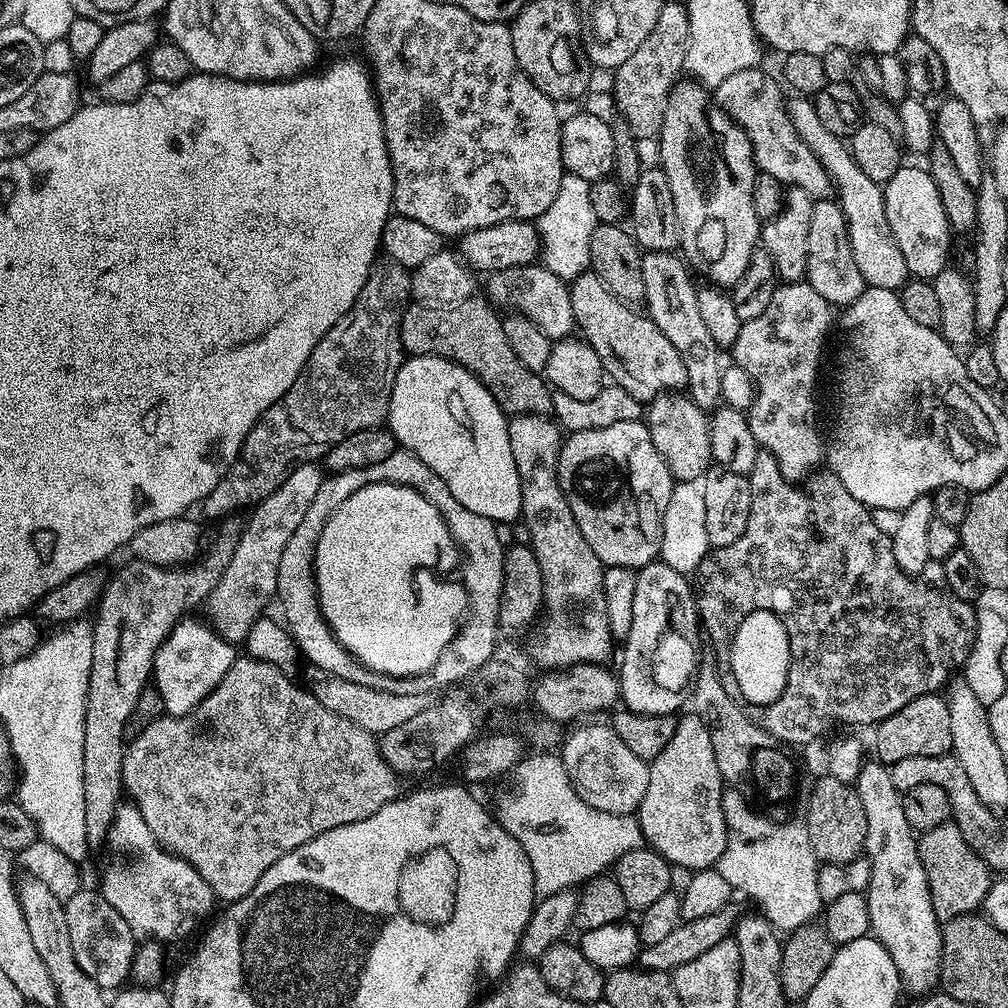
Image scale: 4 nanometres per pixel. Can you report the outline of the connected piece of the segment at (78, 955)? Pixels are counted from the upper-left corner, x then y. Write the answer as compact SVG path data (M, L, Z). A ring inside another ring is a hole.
M81 887L80 891L67 898L64 904L66 927L70 929L70 946L74 946L74 958L78 966L99 988L116 990L131 977L132 959L136 956L138 947L137 937L132 935L130 926L126 926L126 918L106 902L106 898L99 891Z

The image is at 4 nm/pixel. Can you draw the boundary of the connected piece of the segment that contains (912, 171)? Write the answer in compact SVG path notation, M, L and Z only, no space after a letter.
M902 166L883 185L884 209L886 222L890 222L890 234L902 250L902 259L906 262L909 277L918 280L935 280L943 268L949 267L948 236L950 229L946 210L942 210L942 198L938 194L938 186L934 186L934 178L927 167L908 168Z

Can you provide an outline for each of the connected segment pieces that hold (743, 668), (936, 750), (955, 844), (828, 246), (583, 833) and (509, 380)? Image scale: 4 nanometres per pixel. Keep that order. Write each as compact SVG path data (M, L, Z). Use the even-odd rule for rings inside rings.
M758 610L747 616L738 626L734 643L735 649L726 657L726 665L732 671L739 699L748 704L763 706L782 698L782 690L786 690L788 685L788 673L794 667L790 654L790 638L784 628L784 621L773 612Z
M940 694L914 698L914 702L906 702L902 710L880 721L875 732L876 752L874 756L881 764L891 766L902 762L902 758L947 756L952 750L948 701Z
M955 822L934 826L934 830L919 833L916 849L926 870L934 914L941 922L959 916L971 916L983 905L994 883L993 873L987 862L970 846L970 842L962 838L962 830L958 830Z
M817 199L813 203L810 234L806 238L806 254L806 283L814 290L818 290L818 294L822 294L822 298L826 298L828 304L847 306L853 304L864 293L866 285L862 274L858 274L858 266L854 266L848 242L848 223L844 221L844 212L835 199Z
M544 752L541 756L529 755L520 761L514 769L516 785L497 802L494 807L495 819L526 850L526 858L530 858L530 866L534 870L537 897L553 896L559 892L567 892L573 886L607 873L615 865L622 854L641 847L645 843L640 829L640 821L635 815L619 816L598 810L590 806L574 790L570 778L566 774L566 766L559 755L551 756Z
M473 298L454 306L431 308L428 304L409 303L400 323L400 345L414 356L441 356L473 372L490 390L504 415L548 416L552 412L552 392L543 375L518 362L510 342L506 342L503 319L484 300Z

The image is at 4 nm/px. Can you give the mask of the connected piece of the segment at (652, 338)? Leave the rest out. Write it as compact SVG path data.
M591 270L581 272L571 281L570 306L574 306L576 328L584 331L581 332L583 339L587 340L594 354L598 354L607 379L622 390L626 390L626 394L634 394L634 398L642 402L651 402L655 396L660 396L664 392L675 392L687 385L686 366L682 366L682 358L678 350L674 350L670 338L666 338L666 334L662 334L662 330L658 330L658 326L654 326L652 319L643 311L610 294L610 290L604 288L604 284L596 277L595 272Z

